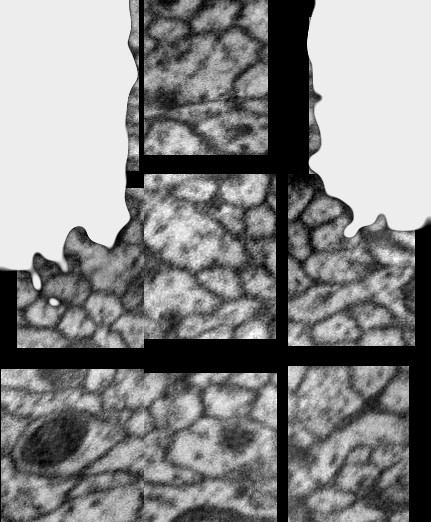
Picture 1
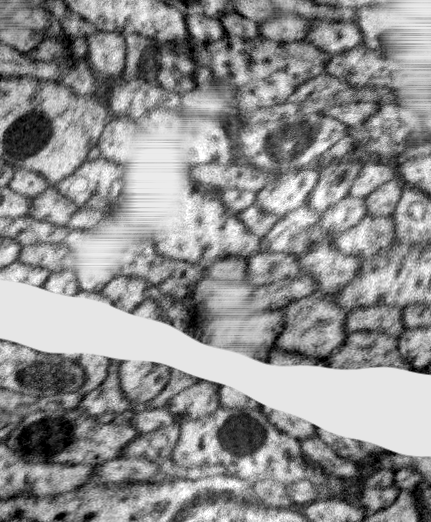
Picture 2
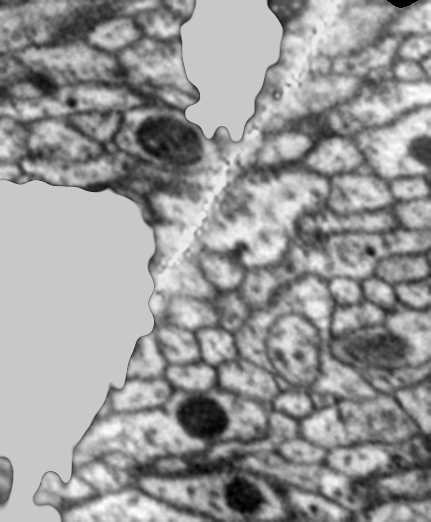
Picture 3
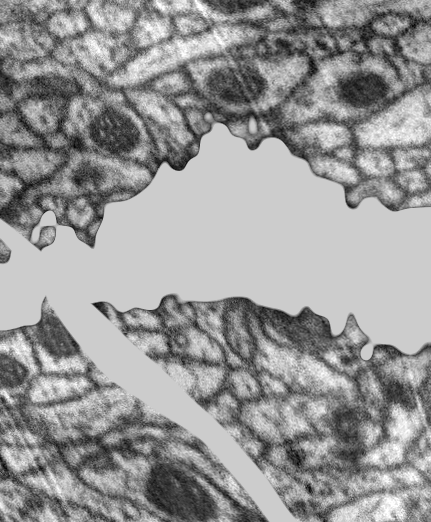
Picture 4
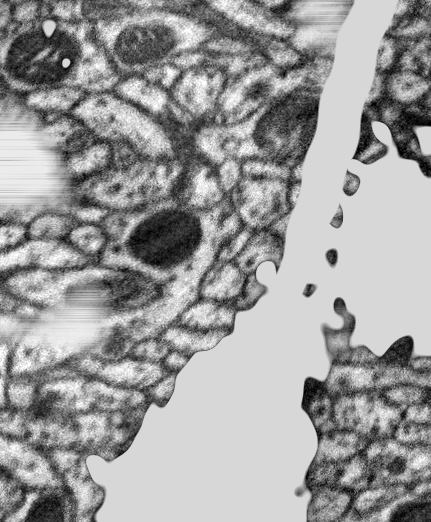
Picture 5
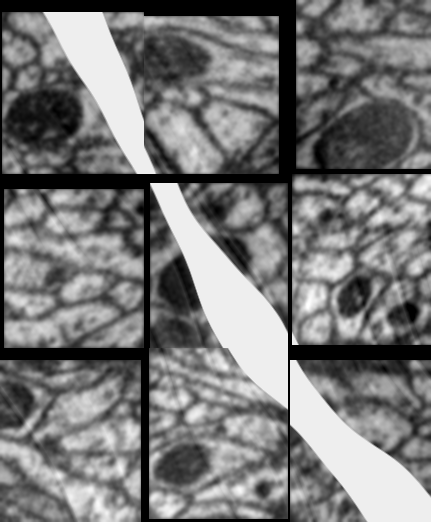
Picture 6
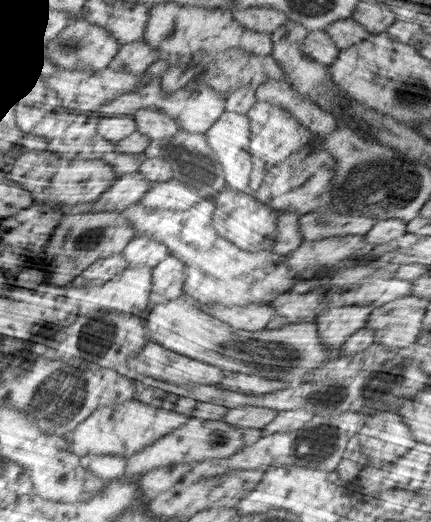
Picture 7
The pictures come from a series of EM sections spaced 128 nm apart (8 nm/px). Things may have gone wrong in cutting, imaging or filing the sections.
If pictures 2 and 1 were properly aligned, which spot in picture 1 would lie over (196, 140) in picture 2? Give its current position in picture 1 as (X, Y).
(157, 139)

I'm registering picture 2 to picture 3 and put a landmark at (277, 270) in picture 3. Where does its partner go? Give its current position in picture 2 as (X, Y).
(165, 256)

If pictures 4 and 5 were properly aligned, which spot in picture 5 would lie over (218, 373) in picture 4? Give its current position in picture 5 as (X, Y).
(178, 341)

